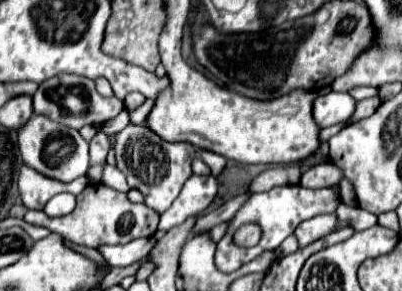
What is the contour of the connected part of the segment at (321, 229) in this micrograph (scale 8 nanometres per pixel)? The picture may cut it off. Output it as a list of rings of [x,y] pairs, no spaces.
[[[321,214],[321,216],[315,216],[311,220],[301,222],[295,230],[299,246],[307,246],[307,244],[331,234],[335,230],[337,222],[339,222],[337,214]]]

